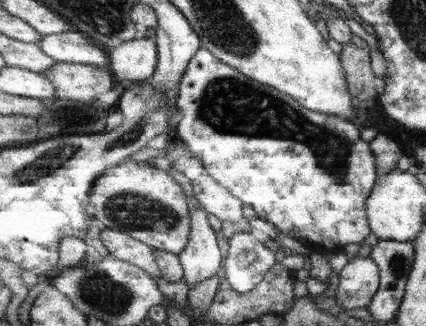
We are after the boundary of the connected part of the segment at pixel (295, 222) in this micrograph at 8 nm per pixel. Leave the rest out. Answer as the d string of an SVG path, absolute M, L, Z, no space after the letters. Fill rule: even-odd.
M201 48L192 59L178 89L178 105L182 107L183 111L182 119L177 125L178 139L184 142L195 156L202 159L204 167L211 176L216 178L224 187L227 187L236 197L240 198L244 204L247 204L248 207L258 213L258 217L272 223L280 232L299 239L309 247L310 251L316 251L320 254L326 254L329 249L334 249L334 247L342 250L343 247L350 245L350 243L361 244L363 241L371 240L373 229L369 224L366 203L373 193L373 187L376 185L379 175L377 174L376 156L370 149L370 142L364 141L360 137L358 125L354 125L349 120L340 119L338 116L323 114L304 107L296 98L288 95L285 91L264 85L237 71L236 68L230 67L229 64L223 63L213 52L206 48Z

